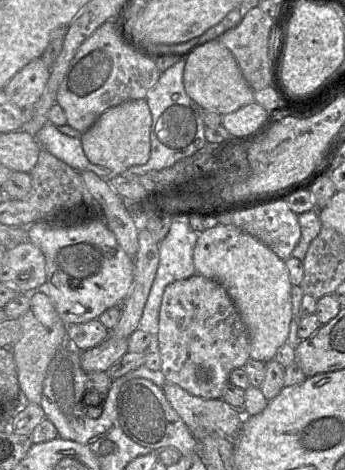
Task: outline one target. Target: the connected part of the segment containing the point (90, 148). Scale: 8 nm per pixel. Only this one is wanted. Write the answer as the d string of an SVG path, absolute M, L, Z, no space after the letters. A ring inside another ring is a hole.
M144 99L122 102L104 111L95 123L81 136L81 143L88 160L97 166L123 174L132 166L145 164L150 157L150 130L152 115Z

